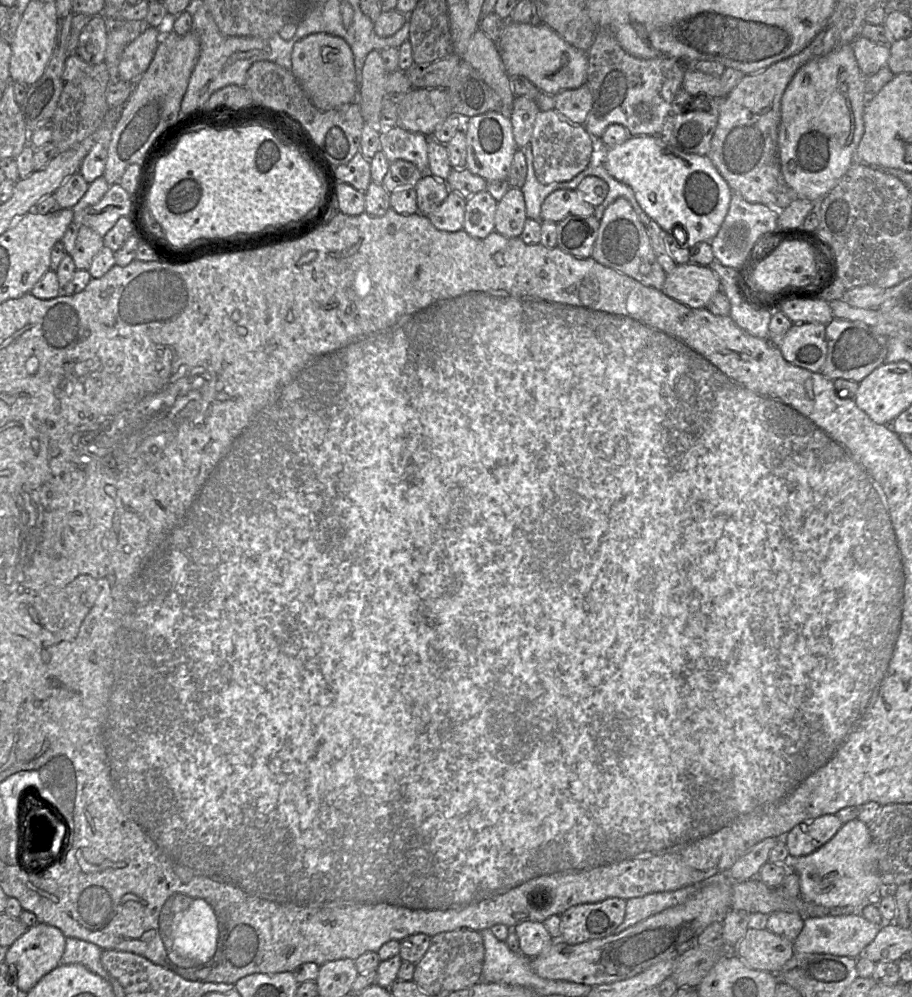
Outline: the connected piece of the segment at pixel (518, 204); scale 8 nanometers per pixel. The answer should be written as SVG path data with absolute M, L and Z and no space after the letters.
M510 187L498 201L494 218L494 231L508 238L519 237L526 219L526 205L522 190Z

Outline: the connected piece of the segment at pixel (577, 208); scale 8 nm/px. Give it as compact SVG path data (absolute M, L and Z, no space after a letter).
M559 189L550 193L541 206L541 221L558 223L568 216L591 216L595 207L584 202L575 190Z

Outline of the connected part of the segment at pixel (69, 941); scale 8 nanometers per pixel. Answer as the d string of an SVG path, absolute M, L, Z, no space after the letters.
M67 937L59 964L82 964L91 972L109 981L109 976L111 975L101 964L101 952L102 949L94 943Z

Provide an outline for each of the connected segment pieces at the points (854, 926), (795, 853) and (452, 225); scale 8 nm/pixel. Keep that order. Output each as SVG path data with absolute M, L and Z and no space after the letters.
M859 911L808 917L805 918L804 927L794 940L794 951L795 953L827 953L858 958L863 949L877 936L881 927L882 925L867 920Z
M825 814L794 826L783 838L790 853L790 860L820 848L842 825L836 814Z
M456 191L449 192L446 199L434 209L427 218L432 225L441 231L455 232L463 229L467 198Z

